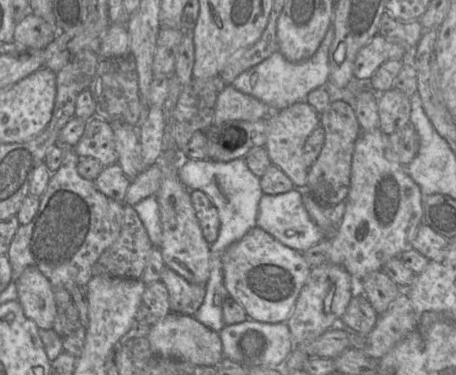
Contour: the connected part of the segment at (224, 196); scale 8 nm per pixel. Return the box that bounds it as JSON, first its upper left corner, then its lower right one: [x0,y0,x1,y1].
[178,158,263,269]

